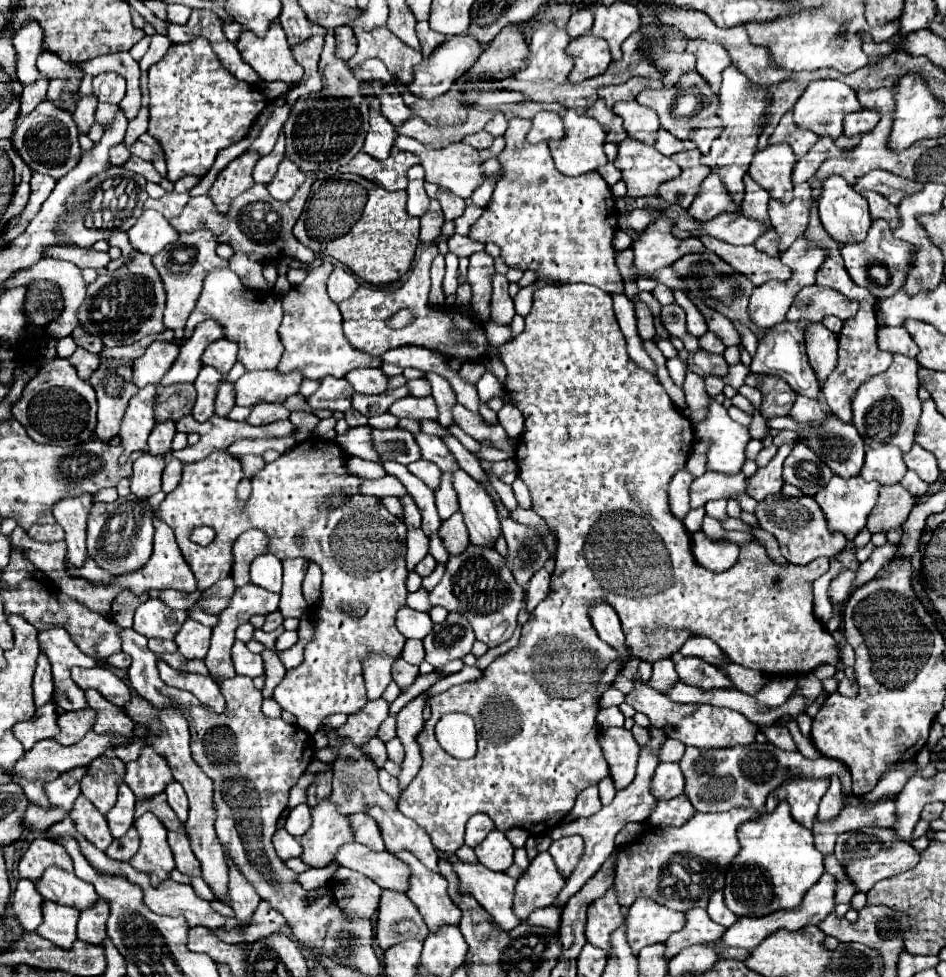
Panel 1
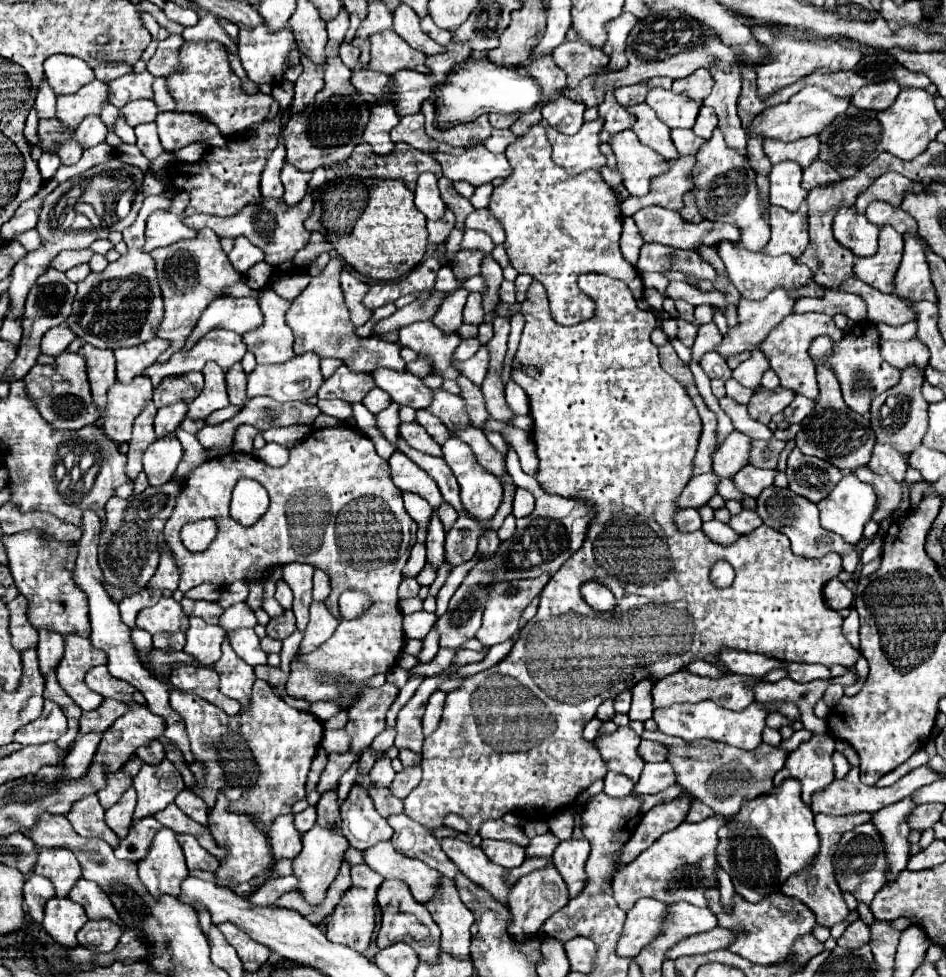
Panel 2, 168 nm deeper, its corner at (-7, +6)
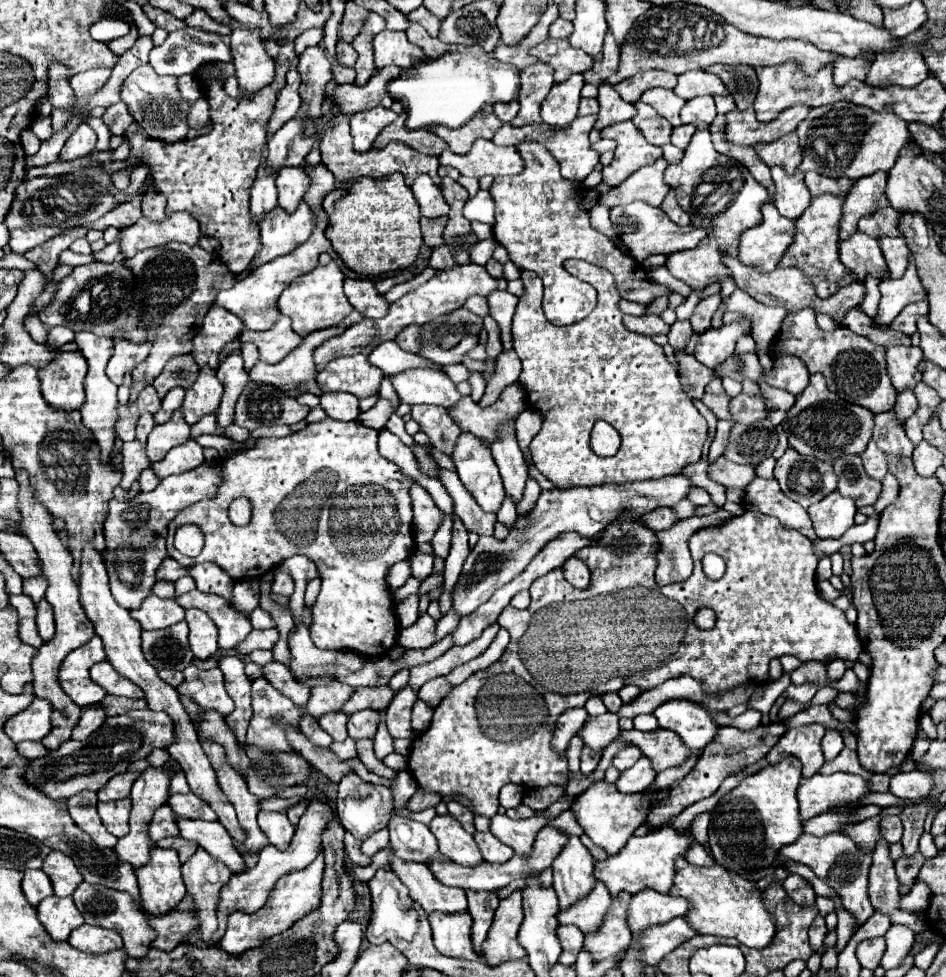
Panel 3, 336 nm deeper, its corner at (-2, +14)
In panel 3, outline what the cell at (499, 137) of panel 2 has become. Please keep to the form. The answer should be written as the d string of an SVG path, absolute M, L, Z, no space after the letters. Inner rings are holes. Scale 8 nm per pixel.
M578 116L566 128L552 128L552 126L544 124L544 122L534 122L534 124L528 124L528 126L522 126L522 128L502 124L496 130L496 136L492 138L492 142L496 146L516 146L516 144L520 144L524 140L536 140L536 142L544 144L548 148L548 152L558 160L564 178L574 180L574 182L582 182L596 168L596 164L600 162L600 154L596 150L592 150L590 140L588 140L588 132L592 130L594 122L596 122L596 116Z

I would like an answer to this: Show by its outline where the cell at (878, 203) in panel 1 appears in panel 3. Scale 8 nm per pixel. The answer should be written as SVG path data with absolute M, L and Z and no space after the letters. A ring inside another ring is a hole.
M880 208L868 216L862 216L858 222L858 228L862 232L868 232L868 236L900 236L898 230L900 214L894 208Z

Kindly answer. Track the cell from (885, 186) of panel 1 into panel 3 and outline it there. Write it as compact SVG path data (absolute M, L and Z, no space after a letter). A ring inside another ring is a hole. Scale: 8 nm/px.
M880 170L854 182L854 186L850 188L848 200L844 202L844 216L840 220L840 240L844 240L844 236L850 236L856 230L860 216L874 212L876 208L890 206L884 194L886 180L888 180L888 174Z

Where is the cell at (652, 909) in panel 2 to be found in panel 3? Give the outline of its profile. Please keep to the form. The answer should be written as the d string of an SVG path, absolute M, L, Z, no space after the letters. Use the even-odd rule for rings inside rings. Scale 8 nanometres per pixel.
M620 892L618 898L612 900L612 912L608 912L608 920L604 920L604 928L596 932L596 936L584 938L584 948L596 956L596 960L604 960L608 956L618 956L628 950L632 942L632 932L628 928L628 904L632 894Z

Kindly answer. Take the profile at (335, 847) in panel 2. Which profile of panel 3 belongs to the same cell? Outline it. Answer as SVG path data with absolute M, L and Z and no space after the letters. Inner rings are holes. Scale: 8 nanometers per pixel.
M320 852L316 856L316 860L312 864L308 864L302 870L284 874L276 886L272 888L268 902L262 910L254 914L245 912L232 912L228 916L228 928L224 938L220 940L220 948L226 950L232 956L240 956L246 950L252 950L256 946L262 946L268 938L276 936L278 932L288 930L296 920L304 918L306 914L310 914L312 910L316 910L320 906L322 900L322 876L324 876L324 852Z

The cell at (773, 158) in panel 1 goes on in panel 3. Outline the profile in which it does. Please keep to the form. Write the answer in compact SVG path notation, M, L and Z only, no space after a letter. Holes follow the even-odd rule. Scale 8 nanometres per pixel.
M782 166L770 168L772 170L772 180L774 180L774 194L772 194L772 204L778 208L782 216L788 218L798 218L808 202L812 200L812 194L804 186L804 174L788 174Z

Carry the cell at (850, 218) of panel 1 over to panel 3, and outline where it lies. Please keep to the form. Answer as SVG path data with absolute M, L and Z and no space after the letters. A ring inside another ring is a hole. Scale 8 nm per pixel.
M856 230L850 238L840 240L838 246L840 246L842 264L848 266L858 276L860 282L868 274L876 278L886 276L886 262L884 262L884 256L876 238Z

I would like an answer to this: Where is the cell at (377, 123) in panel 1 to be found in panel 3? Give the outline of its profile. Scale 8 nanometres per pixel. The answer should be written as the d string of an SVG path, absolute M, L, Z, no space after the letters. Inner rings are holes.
M374 106L370 110L362 110L352 114L350 118L350 128L354 136L354 148L356 152L366 152L372 148L374 140L382 132L384 126L394 122L398 114L394 110L388 110L384 106Z

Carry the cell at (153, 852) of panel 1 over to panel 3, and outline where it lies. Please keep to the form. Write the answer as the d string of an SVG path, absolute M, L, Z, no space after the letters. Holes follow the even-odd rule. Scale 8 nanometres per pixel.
M154 846L150 860L136 870L136 878L148 914L164 914L186 896L178 854L172 848Z

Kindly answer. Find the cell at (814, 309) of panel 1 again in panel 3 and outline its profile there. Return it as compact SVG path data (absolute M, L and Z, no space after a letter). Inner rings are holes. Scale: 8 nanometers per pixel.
M920 300L920 302L912 302L908 304L898 316L896 320L890 324L894 330L900 330L908 336L912 336L916 332L916 318L920 314L928 314L928 302L926 300Z

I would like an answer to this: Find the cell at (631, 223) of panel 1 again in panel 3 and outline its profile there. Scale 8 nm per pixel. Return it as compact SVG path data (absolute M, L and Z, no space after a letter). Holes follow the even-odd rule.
M632 202L626 206L616 206L610 210L610 220L614 224L616 234L622 238L622 242L628 246L630 256L638 262L642 262L644 258L652 256L652 254L672 254L672 252L680 252L680 250L690 250L696 248L698 242L708 236L712 232L710 226L678 226L676 222L672 222L666 212L662 208L644 204L644 202Z

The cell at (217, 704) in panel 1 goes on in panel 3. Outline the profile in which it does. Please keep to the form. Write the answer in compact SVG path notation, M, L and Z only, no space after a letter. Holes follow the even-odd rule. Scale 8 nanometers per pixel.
M196 664L184 668L184 682L178 686L182 696L190 696L198 706L218 710L222 716L228 716L234 710L234 700L224 688L224 676L218 668L202 670Z

